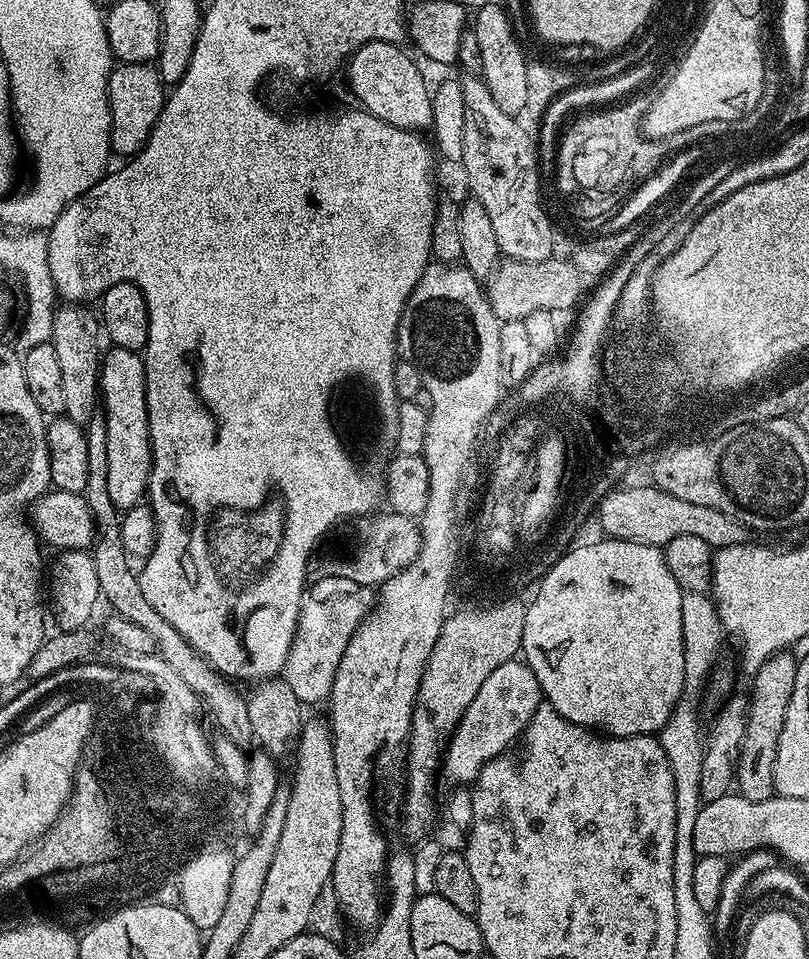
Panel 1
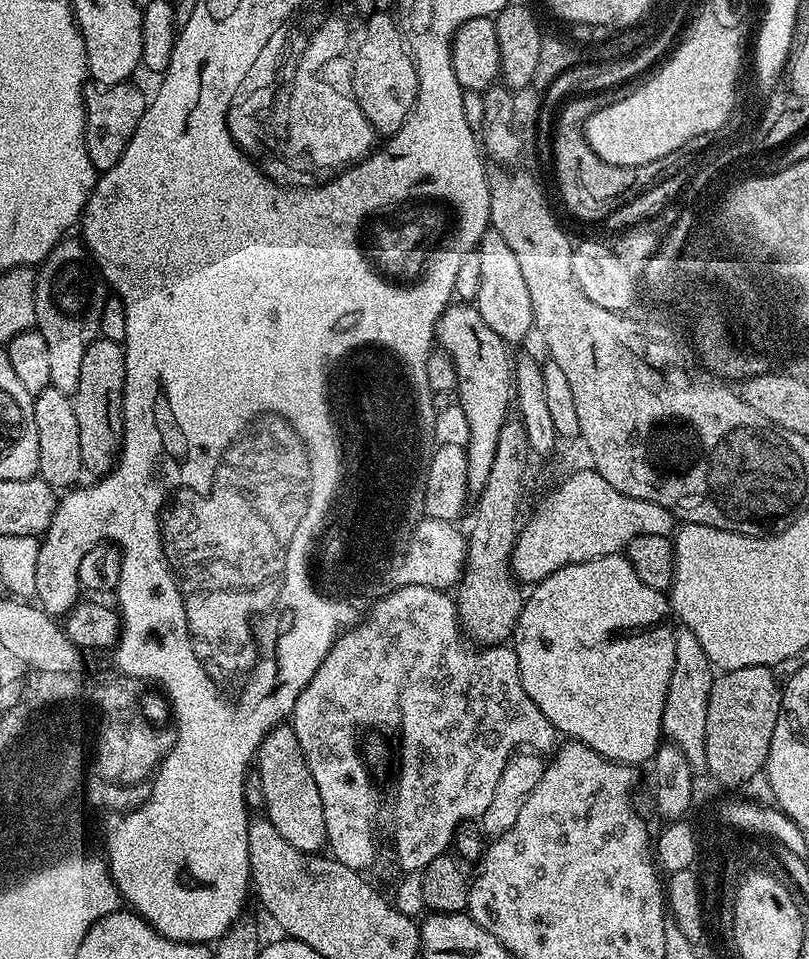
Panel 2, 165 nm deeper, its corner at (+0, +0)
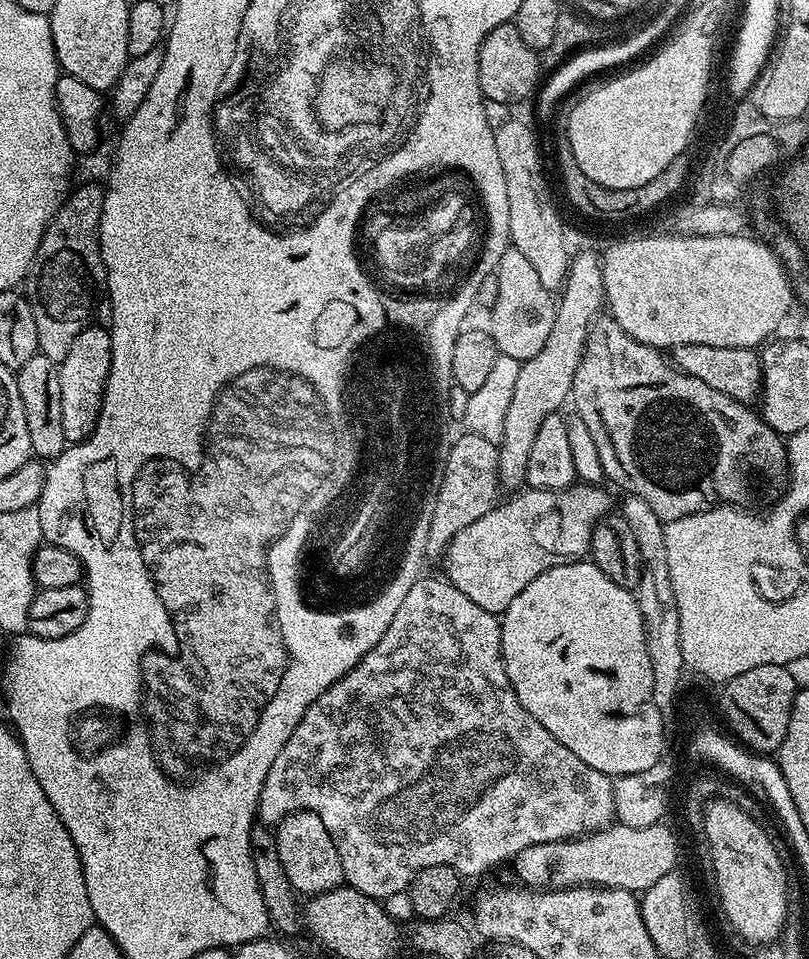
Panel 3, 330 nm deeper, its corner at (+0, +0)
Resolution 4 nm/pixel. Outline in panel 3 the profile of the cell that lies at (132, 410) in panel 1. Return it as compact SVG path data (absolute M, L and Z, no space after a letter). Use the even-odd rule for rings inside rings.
M90 326L74 338L70 354L60 365L62 382L62 434L66 434L68 444L81 444L94 430L102 410L104 391L108 381L108 371L112 361L112 334L107 328Z

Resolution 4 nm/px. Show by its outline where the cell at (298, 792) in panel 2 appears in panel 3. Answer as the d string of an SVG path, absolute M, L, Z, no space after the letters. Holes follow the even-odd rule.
M292 812L275 825L274 835L278 846L278 858L282 858L282 870L290 878L290 886L305 897L311 898L341 887L345 883L342 858L326 822L316 812Z

